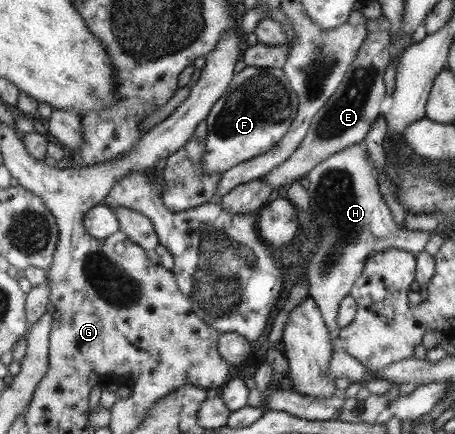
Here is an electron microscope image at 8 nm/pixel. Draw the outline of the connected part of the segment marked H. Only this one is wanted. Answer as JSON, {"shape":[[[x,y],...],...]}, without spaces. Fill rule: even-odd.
{"shape":[[[363,143],[338,150],[315,165],[305,177],[309,182],[309,212],[319,233],[316,252],[312,254],[305,272],[308,281],[307,296],[316,301],[335,345],[340,329],[336,323],[339,303],[344,296],[349,295],[355,278],[363,270],[365,259],[391,248],[405,250],[416,256],[424,251],[428,238],[433,233],[419,230],[413,232],[396,226],[377,189],[375,169]]]}

